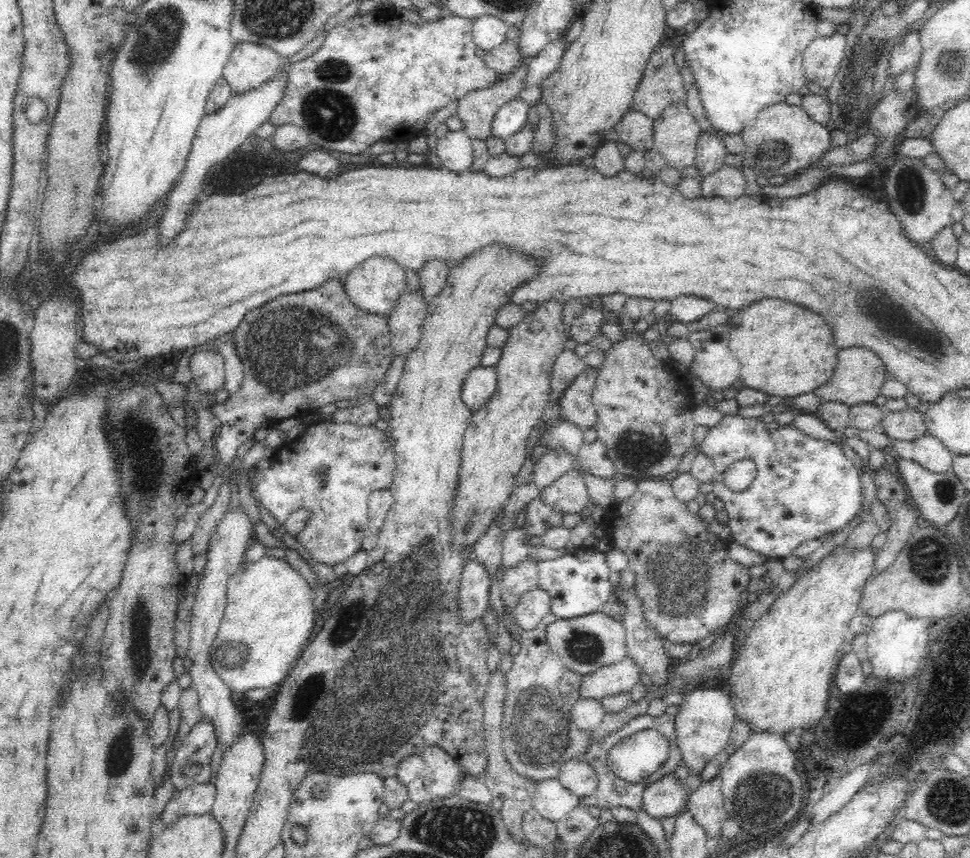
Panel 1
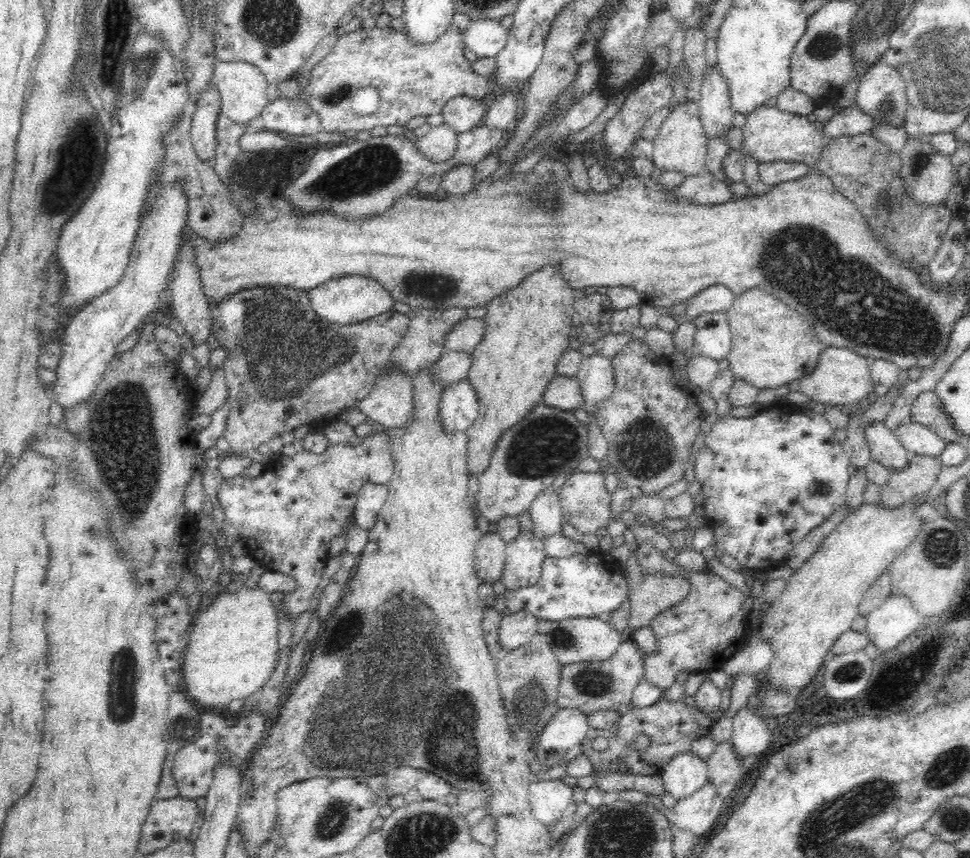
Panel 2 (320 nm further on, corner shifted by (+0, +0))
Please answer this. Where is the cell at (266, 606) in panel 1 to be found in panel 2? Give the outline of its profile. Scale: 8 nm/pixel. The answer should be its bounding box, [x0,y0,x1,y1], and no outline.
[180,586,278,713]

